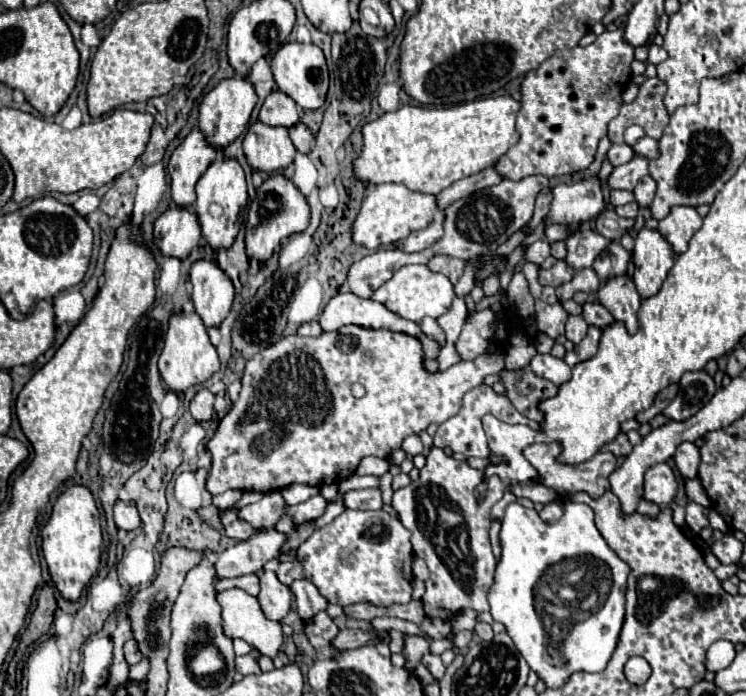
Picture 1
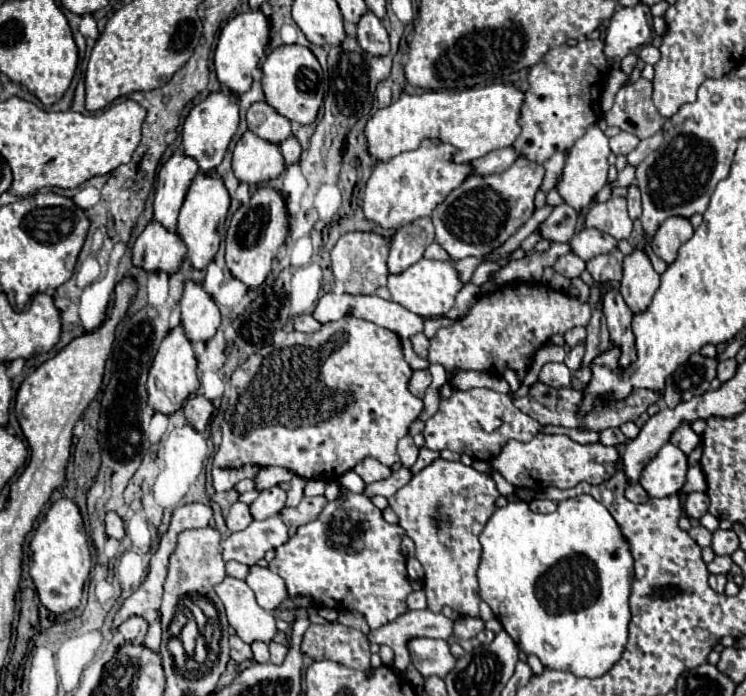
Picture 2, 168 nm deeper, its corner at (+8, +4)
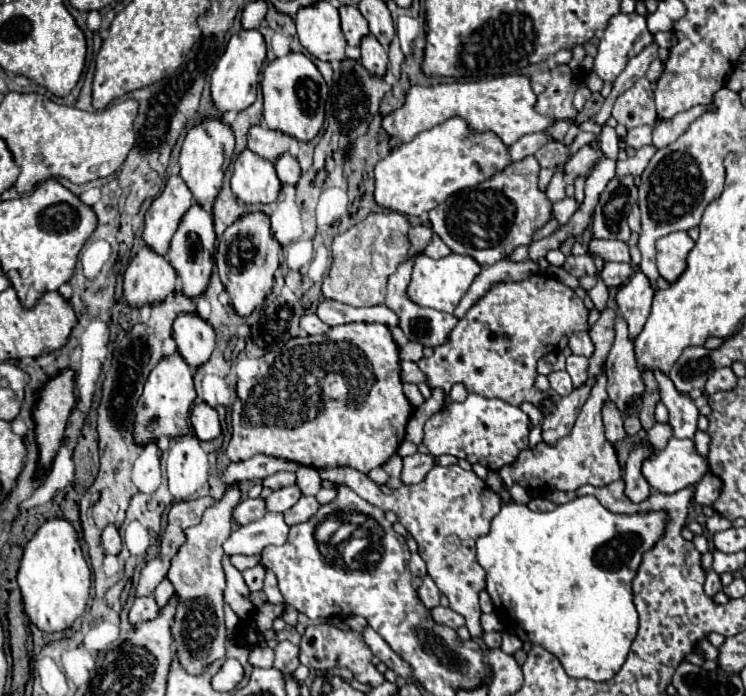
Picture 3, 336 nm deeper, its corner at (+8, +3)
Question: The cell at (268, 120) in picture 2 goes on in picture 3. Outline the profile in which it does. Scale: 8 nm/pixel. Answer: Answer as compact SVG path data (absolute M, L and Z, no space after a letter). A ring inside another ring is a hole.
M255 125L249 129L247 149L257 153L263 159L269 159L271 163L275 163L289 149L289 141L291 139L279 131L267 129L263 125Z

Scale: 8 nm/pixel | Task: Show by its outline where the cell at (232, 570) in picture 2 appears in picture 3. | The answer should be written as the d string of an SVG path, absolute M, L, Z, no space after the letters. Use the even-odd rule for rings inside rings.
M231 555L231 563L239 569L245 571L249 567L255 567L261 563L261 555Z

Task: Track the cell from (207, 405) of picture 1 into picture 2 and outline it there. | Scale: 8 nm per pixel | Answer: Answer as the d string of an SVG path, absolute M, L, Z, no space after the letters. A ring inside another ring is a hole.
M195 394L195 396L191 396L191 398L185 400L183 410L185 410L185 418L187 418L187 422L189 422L195 430L203 432L205 426L207 426L207 422L209 422L209 418L211 418L213 404L211 404L205 396Z

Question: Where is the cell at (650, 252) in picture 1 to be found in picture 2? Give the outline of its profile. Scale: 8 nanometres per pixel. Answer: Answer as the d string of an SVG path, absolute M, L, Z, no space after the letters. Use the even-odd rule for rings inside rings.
M633 248L623 260L621 296L633 312L643 312L659 288L659 274L653 270L649 256L641 248Z

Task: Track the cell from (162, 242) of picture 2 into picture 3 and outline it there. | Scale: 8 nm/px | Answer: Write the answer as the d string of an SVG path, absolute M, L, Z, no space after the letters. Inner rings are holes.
M143 247L123 275L123 299L127 307L139 309L165 301L177 287L177 273L169 261L149 247Z

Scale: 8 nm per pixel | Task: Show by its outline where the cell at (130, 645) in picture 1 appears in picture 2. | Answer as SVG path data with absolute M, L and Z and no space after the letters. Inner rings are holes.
M133 616L133 618L129 618L127 622L123 622L123 624L119 626L119 632L123 634L125 642L137 646L137 644L143 642L143 638L145 638L145 634L147 634L147 626L149 626L149 622L147 622L145 618Z

